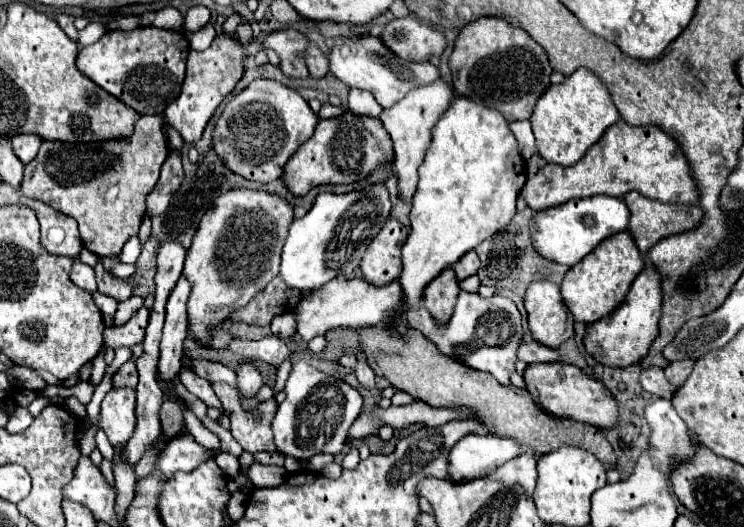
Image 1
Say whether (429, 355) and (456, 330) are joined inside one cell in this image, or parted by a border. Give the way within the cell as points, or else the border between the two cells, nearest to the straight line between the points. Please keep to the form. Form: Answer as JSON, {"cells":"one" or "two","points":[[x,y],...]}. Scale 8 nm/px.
{"cells":"two","points":[[408,327],[416,328],[419,332],[422,332],[440,351],[452,356],[455,360],[459,360],[459,362],[475,370],[489,372],[490,374]]}

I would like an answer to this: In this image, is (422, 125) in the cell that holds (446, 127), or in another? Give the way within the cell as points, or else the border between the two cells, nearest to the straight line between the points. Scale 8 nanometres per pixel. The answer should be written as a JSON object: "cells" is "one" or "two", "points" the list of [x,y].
{"cells":"two","points":[[412,204],[419,183],[418,169],[425,161],[425,156],[431,145],[433,128],[444,116],[447,108],[449,108],[454,100]]}

